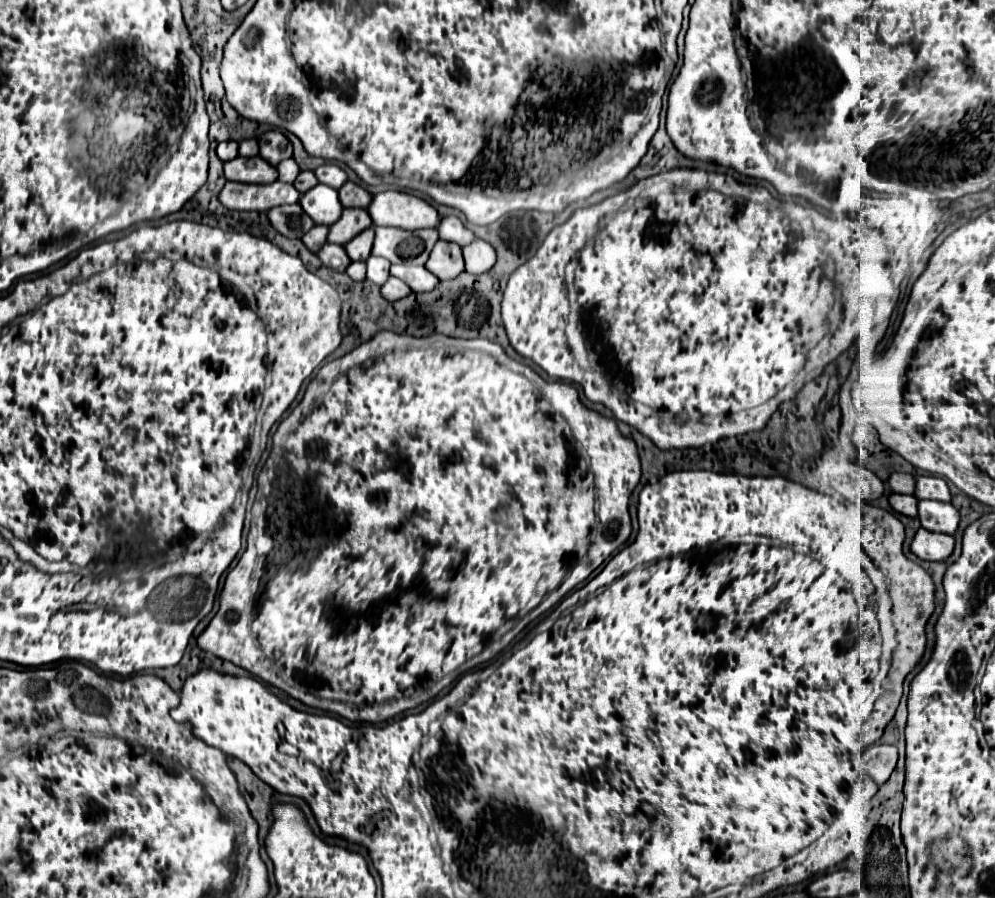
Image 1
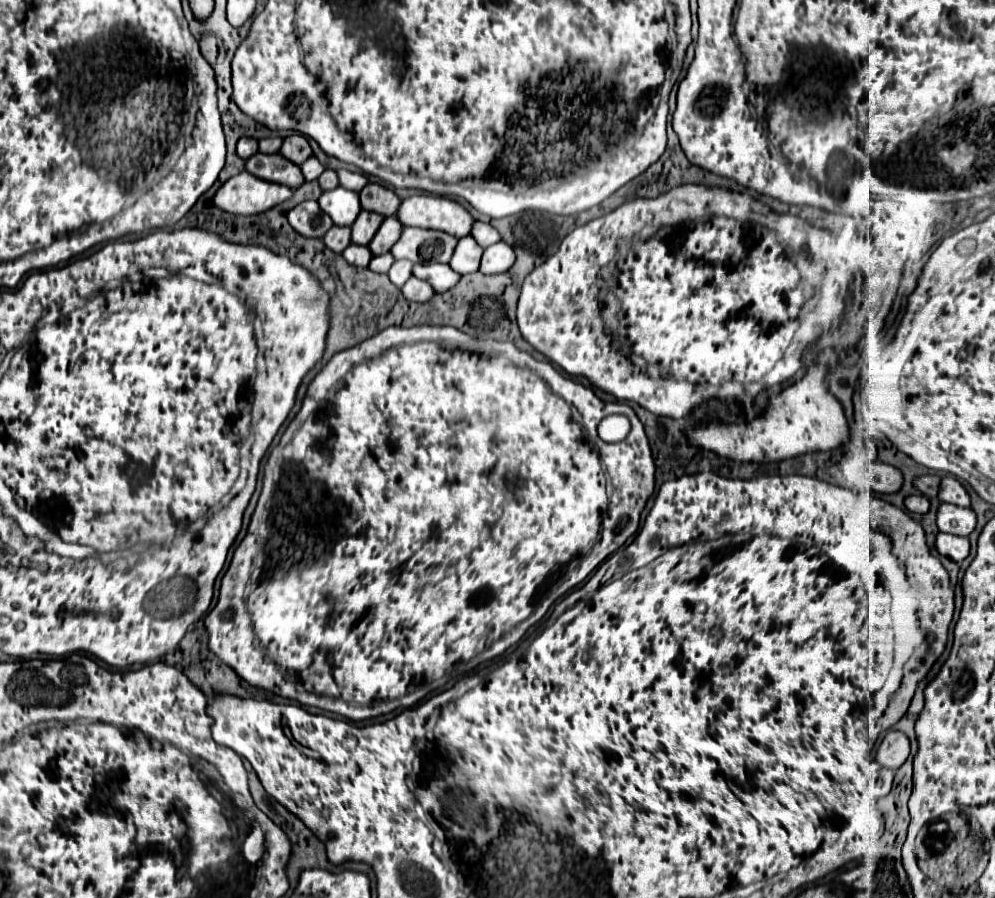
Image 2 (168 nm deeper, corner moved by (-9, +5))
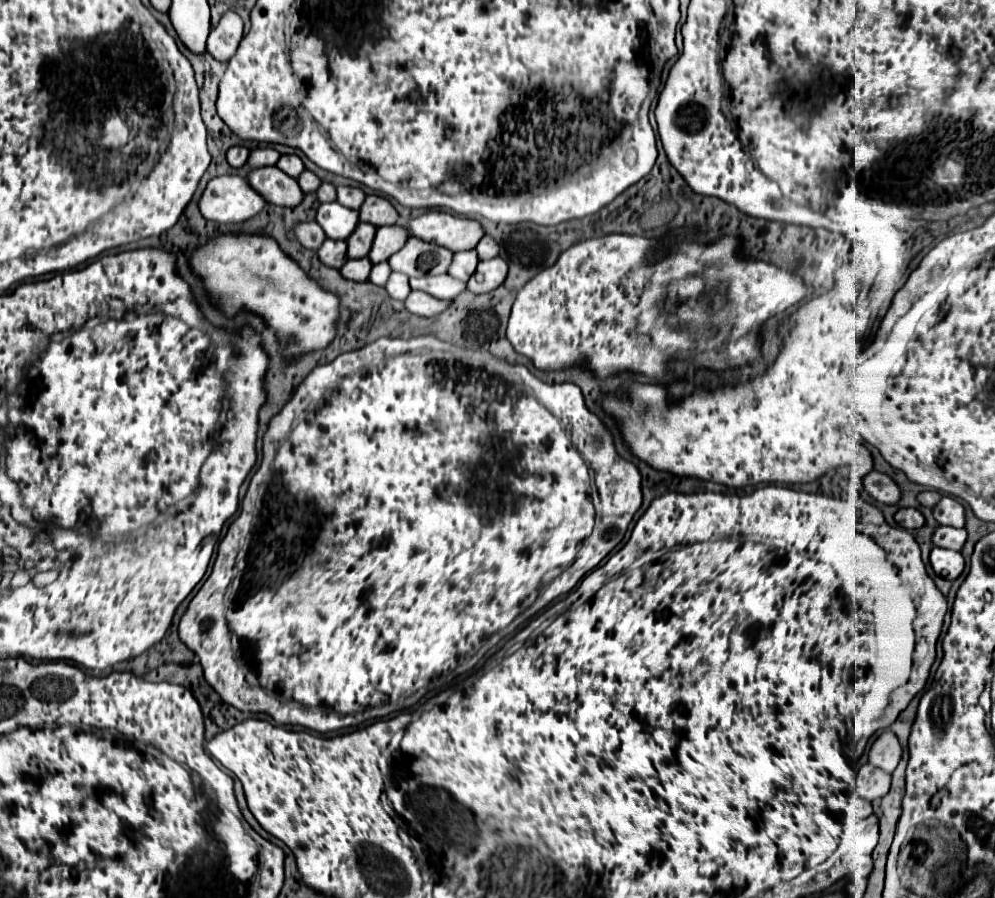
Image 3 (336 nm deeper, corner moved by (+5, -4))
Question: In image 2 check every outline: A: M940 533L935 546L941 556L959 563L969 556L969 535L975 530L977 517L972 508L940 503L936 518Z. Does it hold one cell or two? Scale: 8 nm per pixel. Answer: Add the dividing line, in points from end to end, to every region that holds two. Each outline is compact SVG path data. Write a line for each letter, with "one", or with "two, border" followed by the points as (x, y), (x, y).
A: two, border (940, 533), (946, 532), (967, 537)

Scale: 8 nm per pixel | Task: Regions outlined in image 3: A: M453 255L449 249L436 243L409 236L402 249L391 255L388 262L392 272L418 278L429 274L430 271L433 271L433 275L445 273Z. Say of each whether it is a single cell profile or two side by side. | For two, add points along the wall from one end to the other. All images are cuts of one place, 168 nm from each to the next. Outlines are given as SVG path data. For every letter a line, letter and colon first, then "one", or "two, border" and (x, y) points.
A: one

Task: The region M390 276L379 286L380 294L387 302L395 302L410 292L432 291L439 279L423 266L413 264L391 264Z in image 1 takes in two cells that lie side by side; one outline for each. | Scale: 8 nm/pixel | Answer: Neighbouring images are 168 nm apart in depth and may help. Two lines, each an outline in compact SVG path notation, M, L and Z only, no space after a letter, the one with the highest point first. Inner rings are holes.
M391 264L389 270L391 277L404 281L411 292L432 291L439 283L439 279L423 266L413 264Z
M389 276L389 279L387 279L384 284L379 286L379 290L387 302L398 301L398 299L406 297L411 292L410 287L408 287L404 281L391 276Z

